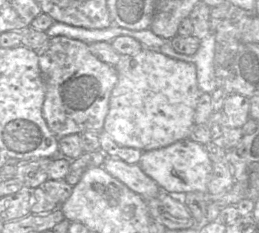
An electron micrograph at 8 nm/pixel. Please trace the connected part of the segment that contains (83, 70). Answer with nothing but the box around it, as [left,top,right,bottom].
[35,36,118,140]

